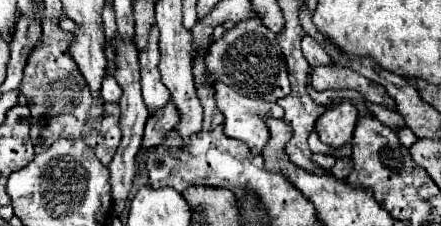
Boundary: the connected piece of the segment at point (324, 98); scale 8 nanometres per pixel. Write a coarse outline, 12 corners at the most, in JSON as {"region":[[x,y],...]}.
{"region":[[313,68],[308,69],[307,92],[318,104],[329,106],[337,96],[363,96],[353,89],[315,91],[311,86]]}

